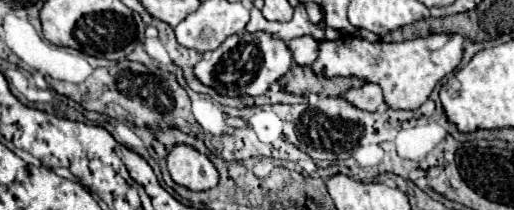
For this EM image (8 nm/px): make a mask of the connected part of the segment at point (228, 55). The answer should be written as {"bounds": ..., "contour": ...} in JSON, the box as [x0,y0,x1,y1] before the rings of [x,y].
{"bounds":[194,31,292,95],"contour":[[[266,31],[236,33],[228,37],[218,49],[204,53],[202,61],[196,63],[194,73],[204,83],[214,87],[222,95],[262,95],[272,83],[288,73],[292,65],[292,53],[284,39],[276,39]]]}

